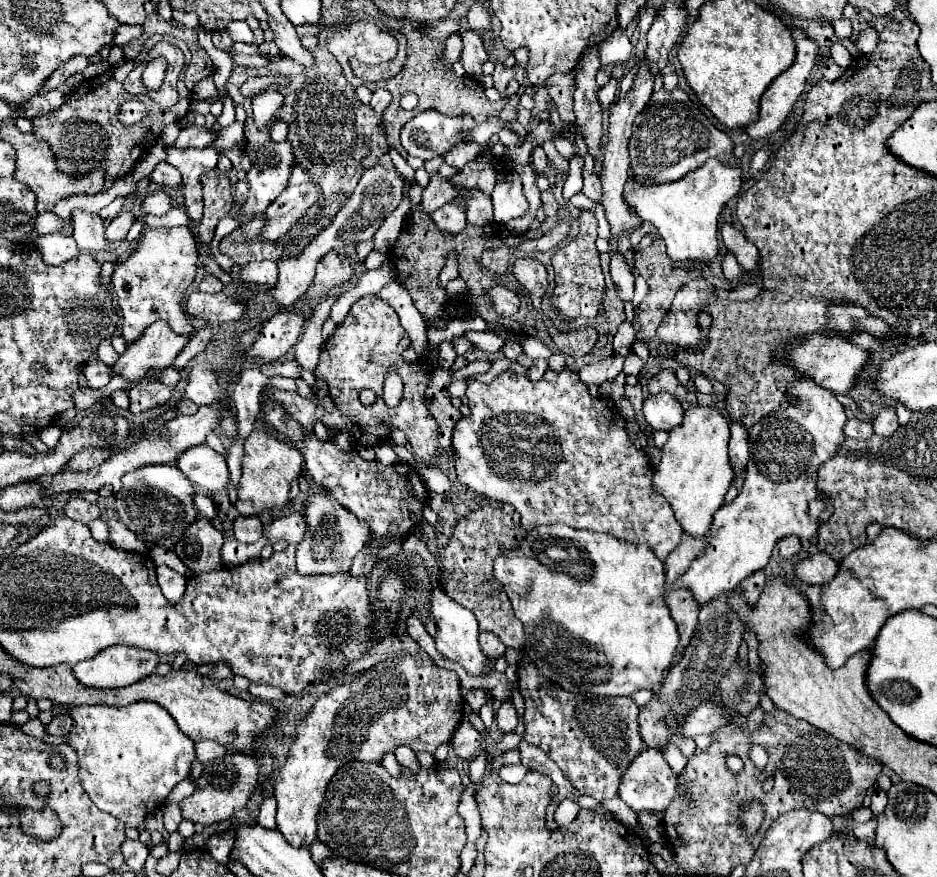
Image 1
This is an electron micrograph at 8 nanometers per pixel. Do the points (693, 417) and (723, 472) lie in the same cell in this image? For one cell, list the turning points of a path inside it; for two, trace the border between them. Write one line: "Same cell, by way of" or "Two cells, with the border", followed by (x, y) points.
Same cell, by way of (706, 444)

